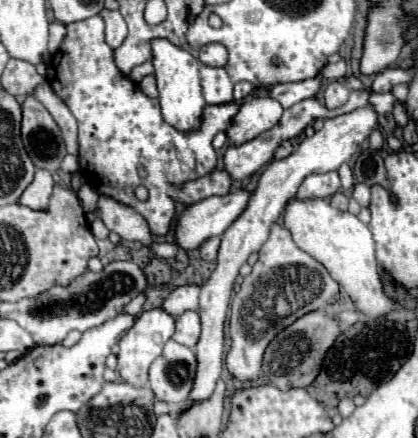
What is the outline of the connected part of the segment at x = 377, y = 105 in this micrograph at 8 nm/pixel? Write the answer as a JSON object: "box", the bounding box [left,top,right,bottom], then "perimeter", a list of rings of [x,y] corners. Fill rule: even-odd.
{"box":[371,92,395,114],"perimeter":[[[387,92],[387,94],[371,94],[371,106],[379,112],[379,114],[387,114],[387,112],[391,112],[393,110],[393,106],[395,106],[395,96],[391,94],[391,92]]]}

